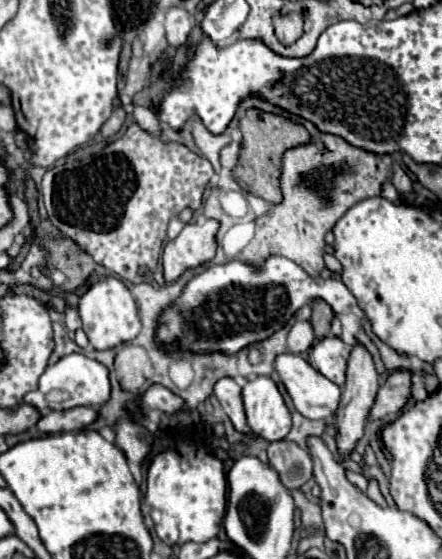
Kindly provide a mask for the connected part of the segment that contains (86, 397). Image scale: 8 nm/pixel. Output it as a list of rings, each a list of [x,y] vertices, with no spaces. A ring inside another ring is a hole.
[[[67,354],[67,356],[63,356],[57,364],[53,364],[53,366],[49,366],[45,372],[43,372],[43,376],[41,376],[41,380],[39,380],[39,388],[37,390],[33,390],[33,392],[29,392],[27,396],[25,396],[25,402],[27,404],[31,404],[31,406],[35,406],[41,414],[43,412],[47,412],[47,410],[65,410],[65,408],[75,408],[75,406],[103,406],[105,402],[109,402],[111,400],[111,382],[109,382],[109,370],[107,370],[107,366],[103,366],[101,362],[97,362],[97,360],[91,360],[91,358],[87,358],[87,356],[83,356],[83,354]],[[51,390],[61,390],[61,392],[67,392],[71,398],[69,400],[65,400],[65,402],[47,402],[47,394],[51,392]]]

